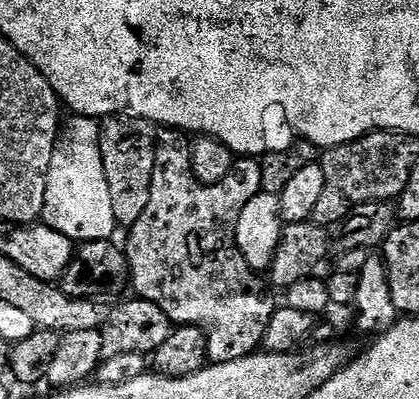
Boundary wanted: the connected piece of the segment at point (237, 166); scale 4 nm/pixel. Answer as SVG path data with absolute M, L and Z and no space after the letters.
M164 130L157 135L150 206L146 206L142 218L138 218L127 233L130 284L133 289L136 287L135 295L139 299L162 306L173 325L192 324L200 328L202 334L206 334L209 361L221 364L253 355L263 345L266 326L270 326L270 318L278 307L269 285L260 281L261 277L253 272L246 258L242 258L236 245L238 218L246 202L260 193L262 170L259 159L240 158L233 163L232 175L222 178L220 184L203 184L192 173L191 153L192 145L185 133Z

